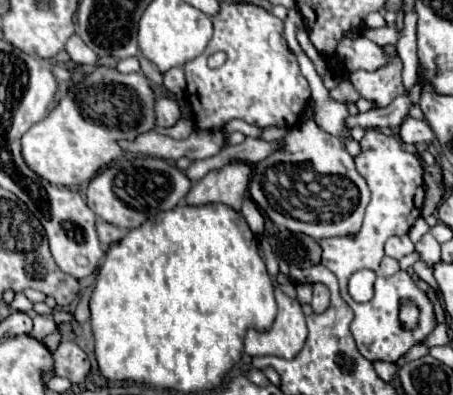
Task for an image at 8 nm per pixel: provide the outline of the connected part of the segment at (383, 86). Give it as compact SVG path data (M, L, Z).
M383 46L385 54L387 54L387 64L383 64L381 68L367 72L367 70L357 70L349 76L351 84L357 88L357 92L373 102L377 108L385 108L389 106L397 96L405 94L403 82L401 82L401 70L403 70L403 62L397 54L395 46Z

